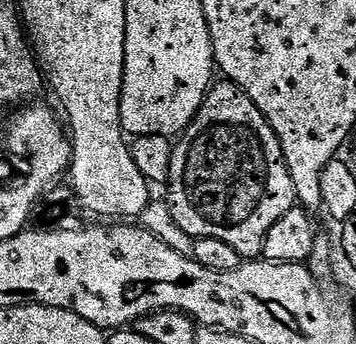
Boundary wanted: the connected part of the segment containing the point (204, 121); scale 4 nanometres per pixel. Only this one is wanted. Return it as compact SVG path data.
M221 79L221 82L218 80L209 89L205 96L205 101L199 107L198 113L194 115L193 121L176 138L170 161L170 171L167 180L168 187L168 216L173 217L187 235L194 239L199 237L223 239L223 243L228 243L230 247L235 247L235 251L239 251L239 255L243 259L260 258L265 252L267 231L271 231L271 227L275 227L275 223L279 223L279 219L283 219L283 215L287 215L287 211L291 211L298 204L297 196L295 195L295 183L291 183L291 171L287 171L287 163L283 159L283 151L281 150L277 133L269 126L267 119L259 111L259 107L255 107L255 103L251 103L249 96L228 79Z

